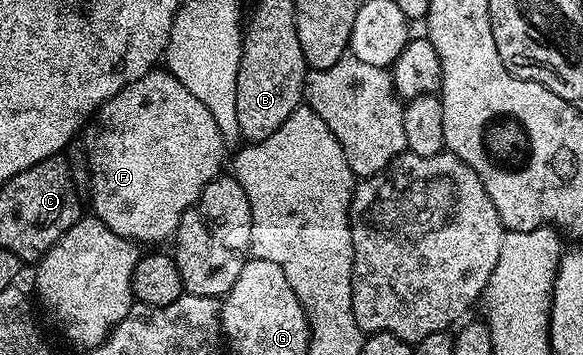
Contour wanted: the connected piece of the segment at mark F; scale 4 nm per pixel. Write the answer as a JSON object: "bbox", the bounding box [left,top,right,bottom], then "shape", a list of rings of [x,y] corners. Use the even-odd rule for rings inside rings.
{"bbox":[81,68,225,244],"shape":[[[166,68],[150,70],[148,74],[141,76],[133,83],[127,84],[126,88],[103,103],[88,121],[82,131],[81,139],[84,148],[87,150],[89,168],[92,170],[89,187],[91,187],[91,206],[95,209],[92,210],[94,217],[100,218],[109,228],[113,228],[113,232],[117,232],[117,236],[130,238],[136,244],[163,242],[166,238],[168,241],[174,235],[175,229],[179,227],[181,216],[194,204],[197,196],[201,196],[205,184],[209,184],[214,178],[220,177],[222,170],[219,169],[225,166],[225,158],[223,162],[225,143],[216,122],[213,121],[209,108],[205,108],[205,104],[201,104],[201,100],[197,100],[197,96],[193,96],[193,92],[189,92],[189,88],[185,88],[185,84],[181,84],[181,80],[177,80]]]}

